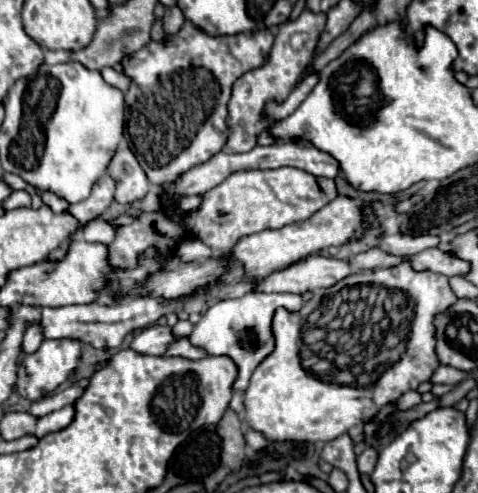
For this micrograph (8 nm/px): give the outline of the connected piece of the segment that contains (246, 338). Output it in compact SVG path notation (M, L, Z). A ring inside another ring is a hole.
M250 292L242 298L234 300L222 300L214 304L206 316L202 316L200 324L194 326L190 334L190 342L194 346L204 348L212 356L230 356L238 366L238 378L234 382L234 390L246 388L248 380L254 372L254 368L274 350L274 338L270 332L270 322L274 316L274 310L278 306L284 306L286 310L296 312L302 308L304 300L300 294L266 294L266 292Z

